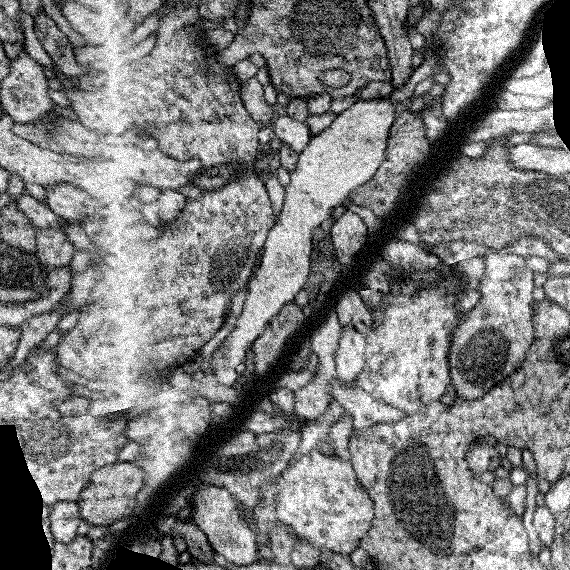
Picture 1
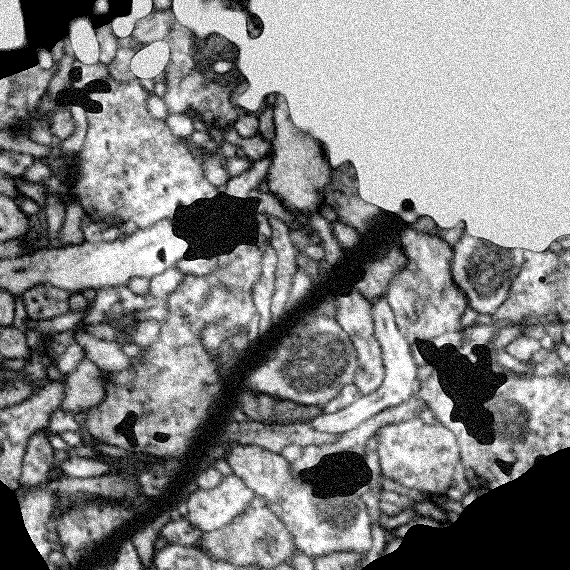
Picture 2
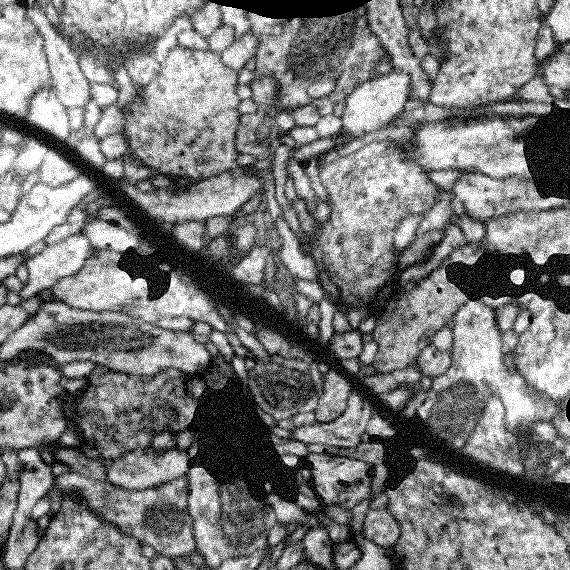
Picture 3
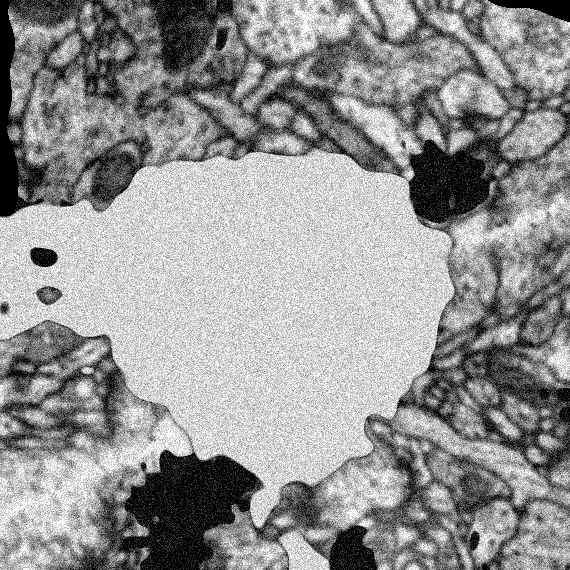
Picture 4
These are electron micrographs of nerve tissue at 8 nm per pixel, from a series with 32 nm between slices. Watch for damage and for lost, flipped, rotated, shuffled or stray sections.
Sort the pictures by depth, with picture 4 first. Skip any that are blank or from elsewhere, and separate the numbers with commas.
4, 1, 2, 3

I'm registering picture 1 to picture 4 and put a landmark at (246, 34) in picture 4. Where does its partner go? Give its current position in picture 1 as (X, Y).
(351, 473)

